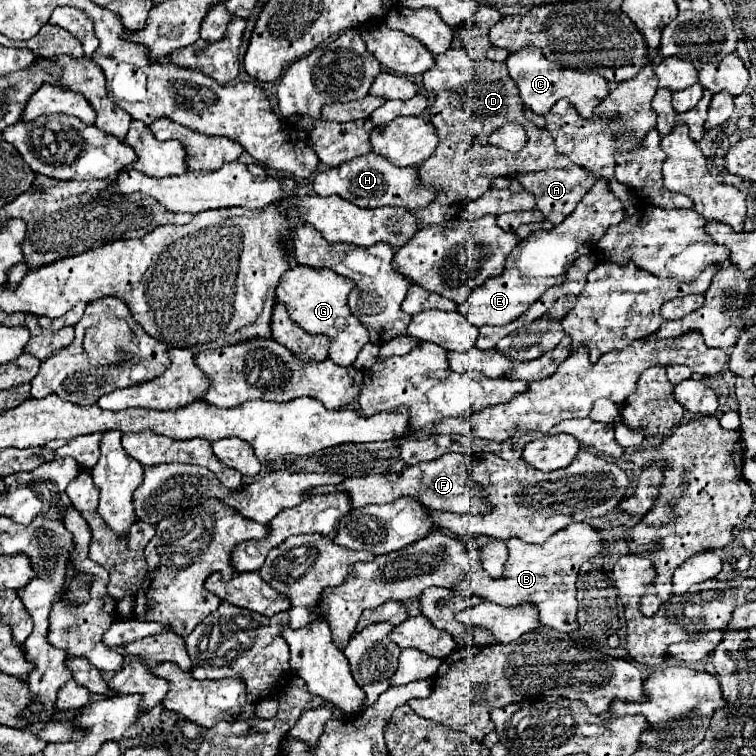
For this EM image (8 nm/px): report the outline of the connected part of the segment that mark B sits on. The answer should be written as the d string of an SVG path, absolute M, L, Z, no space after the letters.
M570 523L566 529L560 529L558 533L554 533L554 537L550 537L542 545L524 543L518 537L508 539L506 545L508 545L508 565L506 573L500 579L494 579L488 573L472 573L466 577L466 581L458 583L454 589L464 597L476 595L494 601L498 605L520 605L522 601L530 601L540 609L542 625L562 633L578 629L576 621L578 569L584 561L590 561L592 557L602 553L604 545L600 529L594 529L588 523Z

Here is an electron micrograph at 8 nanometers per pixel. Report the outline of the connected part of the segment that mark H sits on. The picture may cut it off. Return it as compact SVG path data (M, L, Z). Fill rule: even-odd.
M368 153L366 157L358 157L356 161L348 161L340 167L332 167L324 173L318 173L314 179L314 191L322 197L328 195L340 195L346 201L376 209L376 207L422 207L428 205L434 199L434 189L418 189L418 177L414 177L414 167L396 167L388 163L384 157L378 157L376 153Z

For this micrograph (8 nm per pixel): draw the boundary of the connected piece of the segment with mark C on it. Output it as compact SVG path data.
M532 45L524 47L516 53L510 53L506 59L506 65L508 65L510 77L516 81L518 89L520 89L522 103L528 105L538 115L544 115L554 105L554 101L568 99L570 105L574 105L574 109L582 117L592 117L592 109L608 95L608 85L606 85L604 77L584 75L574 69L558 69L558 67L554 67L554 63L550 63L542 55L542 51L538 47L532 47Z

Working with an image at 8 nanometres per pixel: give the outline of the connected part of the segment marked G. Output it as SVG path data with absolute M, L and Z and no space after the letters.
M306 265L288 269L276 287L276 299L286 305L292 321L302 325L302 329L308 333L324 333L330 337L328 357L342 367L350 367L360 349L368 343L368 331L364 323L348 309L350 289L354 289L354 281L334 273L332 269L310 269Z

